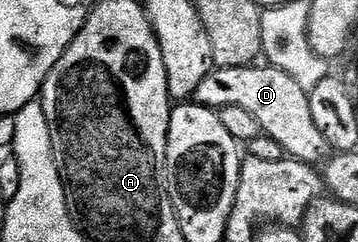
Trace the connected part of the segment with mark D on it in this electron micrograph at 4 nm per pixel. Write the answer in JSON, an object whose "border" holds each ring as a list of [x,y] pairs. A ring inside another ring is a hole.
{"border":[[[249,64],[209,69],[206,77],[198,84],[194,98],[204,108],[233,106],[242,109],[254,117],[261,131],[279,144],[281,151],[291,159],[316,164],[316,161],[321,161],[322,139],[306,117],[306,106],[302,98],[300,102],[303,92],[294,79],[272,65]]]}

